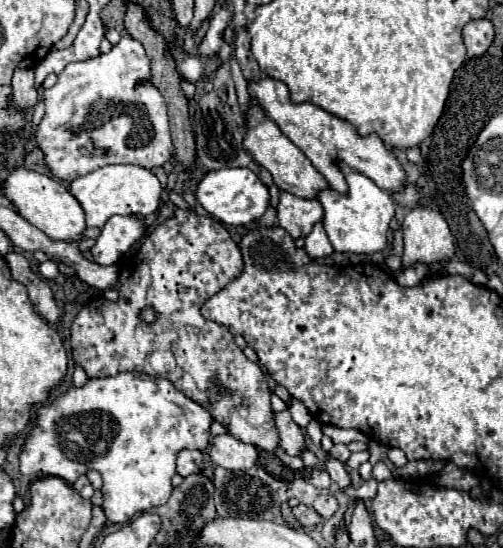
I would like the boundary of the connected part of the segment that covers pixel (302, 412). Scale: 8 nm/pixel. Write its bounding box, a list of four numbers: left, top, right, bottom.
[287,399,313,429]

